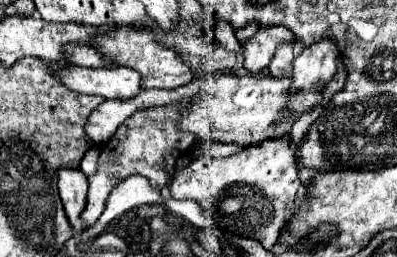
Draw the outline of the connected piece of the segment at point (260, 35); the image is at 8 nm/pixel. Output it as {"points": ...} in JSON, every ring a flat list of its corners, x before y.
{"points":[[264,27,258,29,258,33,244,43,242,51,244,51,244,67,250,73,260,73,264,67,270,65,278,45,284,45,286,41,290,41,290,45,296,43,294,33,290,33,290,29,286,27]]}

